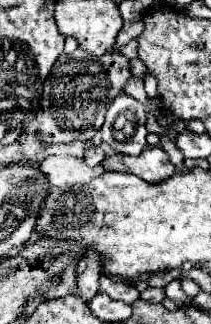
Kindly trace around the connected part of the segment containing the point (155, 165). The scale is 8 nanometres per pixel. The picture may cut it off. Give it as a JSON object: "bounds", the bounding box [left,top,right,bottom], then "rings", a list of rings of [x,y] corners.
{"bounds":[103,147,175,183],"rings":[[[147,147],[139,157],[129,155],[109,155],[103,161],[105,171],[127,171],[149,183],[157,183],[175,173],[175,165],[169,161],[161,147]]]}

